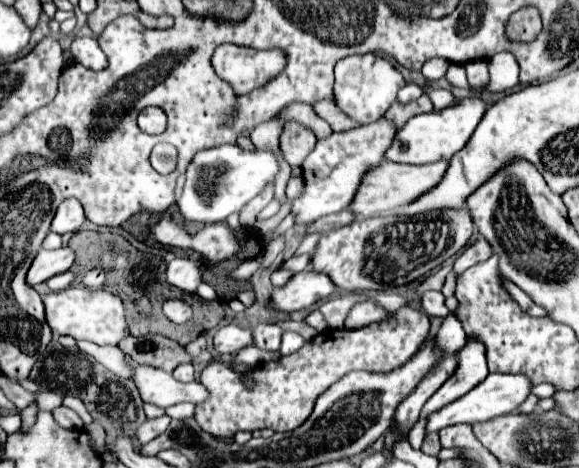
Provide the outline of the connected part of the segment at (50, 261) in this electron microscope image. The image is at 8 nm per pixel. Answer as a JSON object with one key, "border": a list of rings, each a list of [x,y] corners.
{"border":[[[60,247],[56,251],[40,249],[26,273],[26,283],[30,283],[32,287],[38,283],[44,283],[54,275],[68,271],[72,267],[74,259],[76,259],[76,255],[70,247]]]}

